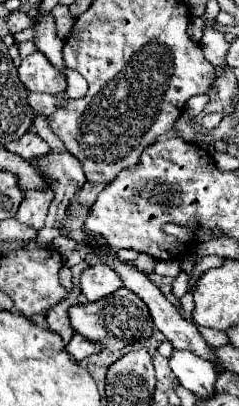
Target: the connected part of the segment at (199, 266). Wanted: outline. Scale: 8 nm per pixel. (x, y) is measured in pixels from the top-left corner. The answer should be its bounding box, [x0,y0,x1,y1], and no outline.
[191,257,223,285]

